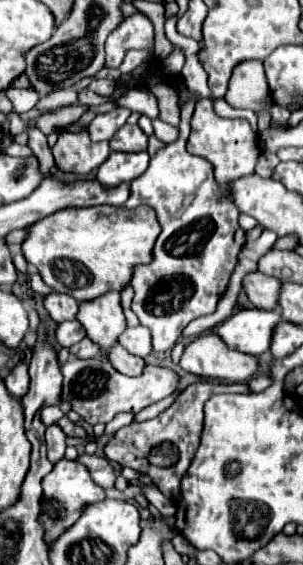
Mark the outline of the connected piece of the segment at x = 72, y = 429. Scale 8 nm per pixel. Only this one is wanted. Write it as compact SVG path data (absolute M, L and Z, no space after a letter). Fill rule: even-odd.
M64 416L64 418L60 418L56 424L58 424L58 426L64 430L64 434L66 434L66 436L78 436L78 438L86 438L84 428L82 428L82 426L78 426L78 424L74 424L74 422L70 422L66 416Z

